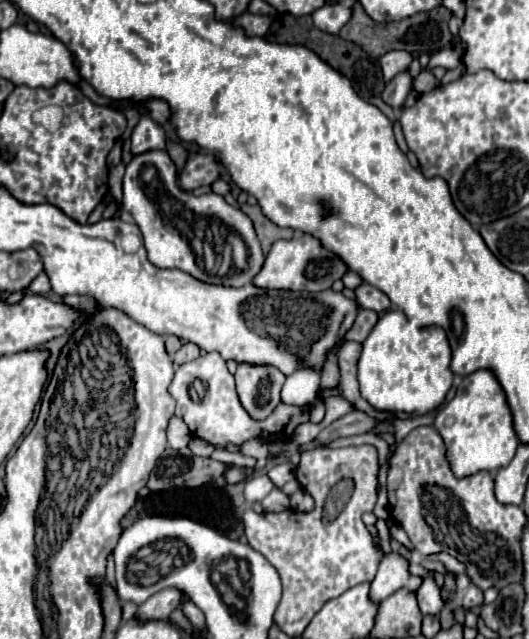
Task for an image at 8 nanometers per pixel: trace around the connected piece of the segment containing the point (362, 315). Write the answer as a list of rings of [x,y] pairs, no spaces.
[[[362,308],[362,310],[358,312],[352,328],[346,332],[346,341],[364,342],[366,336],[368,336],[368,334],[372,332],[372,328],[376,326],[376,322],[378,322],[378,314],[376,314],[374,310],[364,310],[364,308]]]

